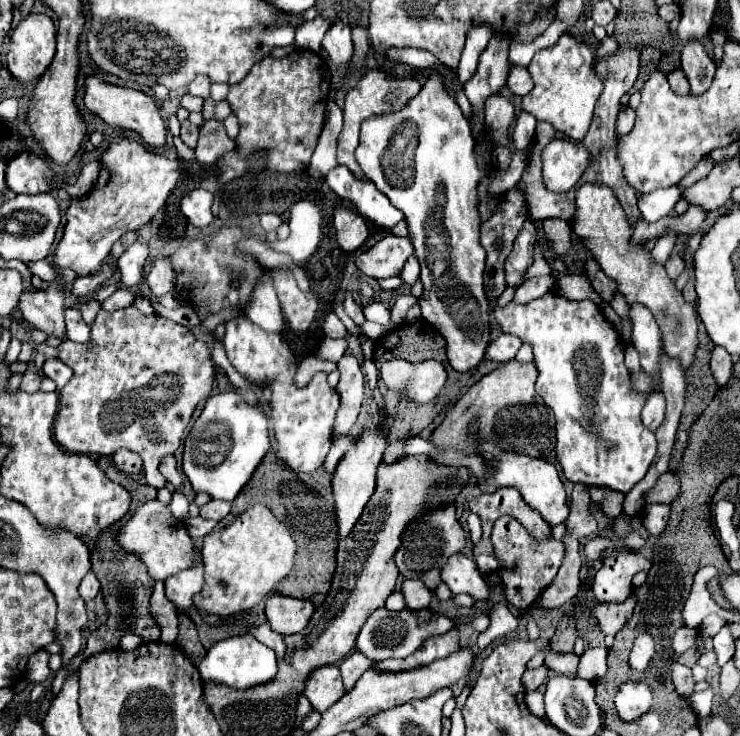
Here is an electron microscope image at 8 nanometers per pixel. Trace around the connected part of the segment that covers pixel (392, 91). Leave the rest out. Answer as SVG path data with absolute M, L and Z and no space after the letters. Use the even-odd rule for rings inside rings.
M368 69L360 81L346 93L346 101L344 101L344 127L340 131L338 137L338 163L346 165L356 177L364 177L360 167L354 161L354 149L358 145L358 133L360 133L360 123L372 115L380 115L380 113L392 113L398 111L406 105L406 101L410 97L414 97L420 91L420 81L416 79L402 79L402 77L392 77L386 71L378 71L378 69Z

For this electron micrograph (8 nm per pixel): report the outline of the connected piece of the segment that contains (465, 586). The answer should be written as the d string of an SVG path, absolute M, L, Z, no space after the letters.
M450 555L440 571L440 577L452 589L452 593L468 593L476 601L488 601L488 583L484 577L480 577L474 561L468 555Z

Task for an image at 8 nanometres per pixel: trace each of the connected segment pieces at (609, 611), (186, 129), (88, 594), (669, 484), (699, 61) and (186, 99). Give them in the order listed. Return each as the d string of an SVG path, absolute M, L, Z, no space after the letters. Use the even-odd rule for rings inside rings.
M630 595L624 603L596 603L592 607L592 615L598 619L604 635L616 635L624 627L624 623L632 615L634 603L636 599Z
M184 121L182 123L182 131L180 131L180 139L188 145L188 147L196 147L196 141L198 141L198 127L192 125L190 121Z
M88 571L88 573L86 573L86 577L82 579L80 587L78 587L78 591L80 591L80 597L82 597L84 601L90 601L90 599L94 599L94 597L96 597L98 589L100 589L100 583L98 583L96 575L94 575L92 571Z
M668 471L658 477L658 483L644 497L644 503L670 503L678 493L678 479Z
M690 41L682 49L682 71L690 81L690 95L702 95L714 79L716 65L704 51L702 43Z
M186 93L186 95L180 97L180 105L182 105L184 109L188 109L188 111L202 111L204 101L202 101L200 97L194 97L194 95Z

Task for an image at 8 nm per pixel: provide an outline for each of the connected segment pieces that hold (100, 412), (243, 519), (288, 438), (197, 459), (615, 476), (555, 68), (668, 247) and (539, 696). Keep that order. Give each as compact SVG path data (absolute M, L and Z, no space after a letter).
M126 307L112 313L100 309L96 321L90 325L90 343L72 343L66 339L58 347L58 359L66 363L74 375L60 391L60 411L54 425L56 441L66 451L96 453L102 457L112 455L118 449L130 449L142 457L148 485L156 489L164 487L166 479L158 471L160 459L180 447L182 433L196 405L212 393L214 371L206 349L208 347L196 339L190 329L160 315L146 317L136 307Z
M252 505L230 527L218 527L204 537L202 557L206 585L194 595L194 605L212 615L232 615L252 609L290 573L294 553L296 543L286 525L282 525L266 505Z
M244 317L228 323L224 347L228 361L244 379L270 389L270 421L274 425L278 461L292 471L312 475L316 469L320 469L334 441L334 421L340 407L340 397L326 383L326 373L320 371L306 387L296 387L294 375L298 371L300 359L294 355L282 335L266 333Z
M224 391L206 401L204 411L188 433L182 471L196 493L206 493L218 501L232 501L268 449L268 419L264 411L256 405L248 405L236 391Z
M550 291L524 305L510 301L504 307L494 307L492 315L502 333L516 335L522 343L532 345L534 363L538 367L536 391L556 415L556 457L566 479L572 483L604 485L628 493L646 475L656 455L656 437L640 419L646 397L632 391L620 335L606 321L600 307L588 299L570 301Z
M566 33L556 41L556 45L538 51L528 65L528 71L534 89L522 99L522 109L534 115L536 121L546 121L564 135L582 141L592 121L594 103L602 91L602 79L594 73L594 55L590 47Z
M666 233L666 235L662 235L662 237L656 241L656 245L654 245L652 251L650 251L650 257L652 257L652 261L654 261L656 265L664 265L664 263L666 263L666 259L668 259L670 253L672 253L674 241L676 241L676 233Z
M542 691L526 693L526 705L530 713L534 713L536 717L544 717L544 693Z

